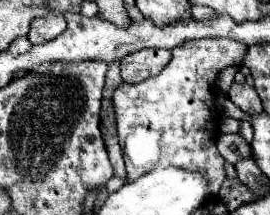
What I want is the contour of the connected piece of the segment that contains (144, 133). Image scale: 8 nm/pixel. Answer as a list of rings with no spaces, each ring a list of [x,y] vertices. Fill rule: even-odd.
[[[196,39],[172,49],[172,61],[166,69],[142,83],[122,83],[114,91],[116,129],[119,144],[124,151],[128,181],[160,165],[176,165],[184,169],[198,169],[208,175],[212,195],[216,197],[226,173],[224,159],[216,149],[218,131],[210,131],[210,121],[220,121],[214,103],[216,77],[224,67],[240,67],[248,47],[234,39]]]

